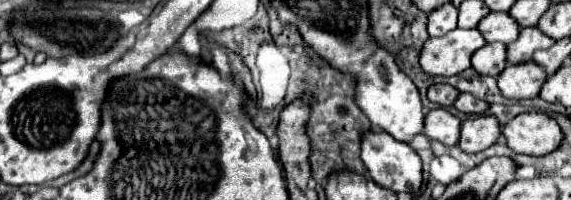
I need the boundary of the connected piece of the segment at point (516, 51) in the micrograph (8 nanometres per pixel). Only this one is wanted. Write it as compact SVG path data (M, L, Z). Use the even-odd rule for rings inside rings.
M537 26L521 28L519 38L507 46L507 64L529 62L535 50L551 48L551 44L555 44L555 40L551 40L551 36L545 36L543 32L539 32Z

